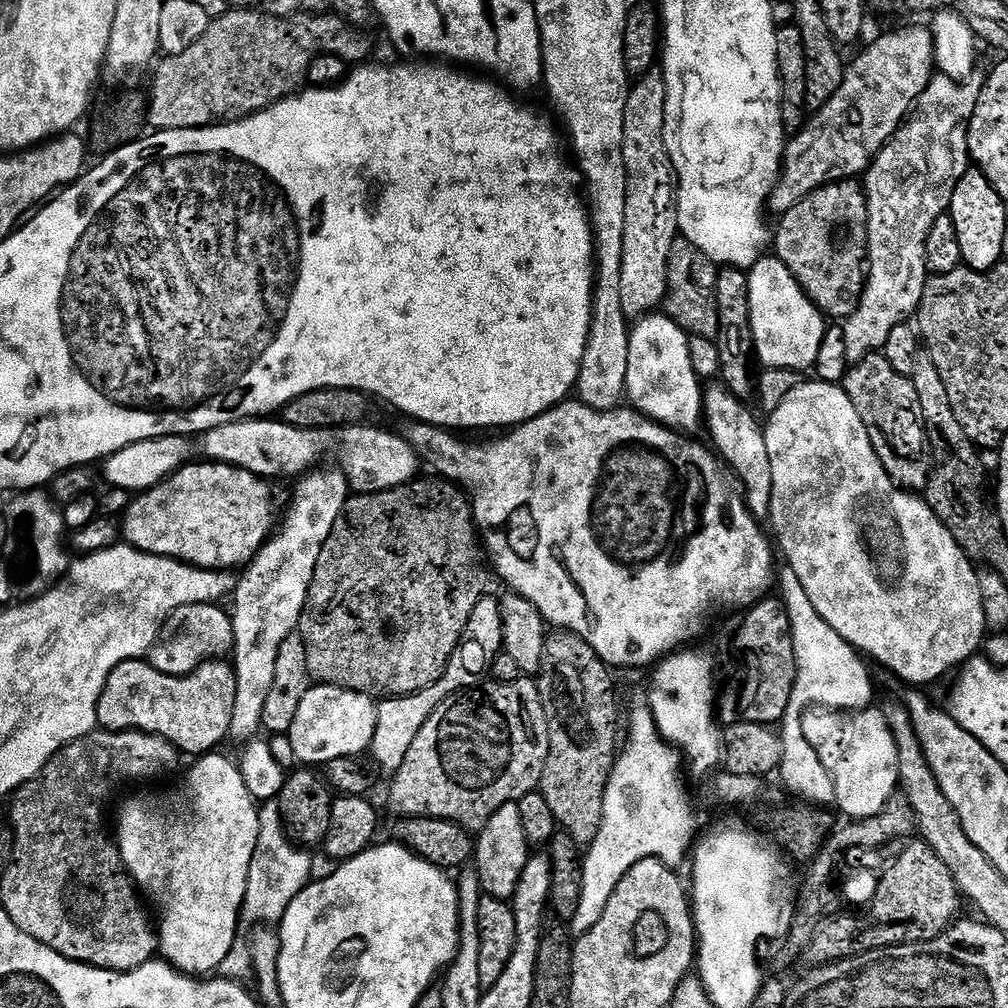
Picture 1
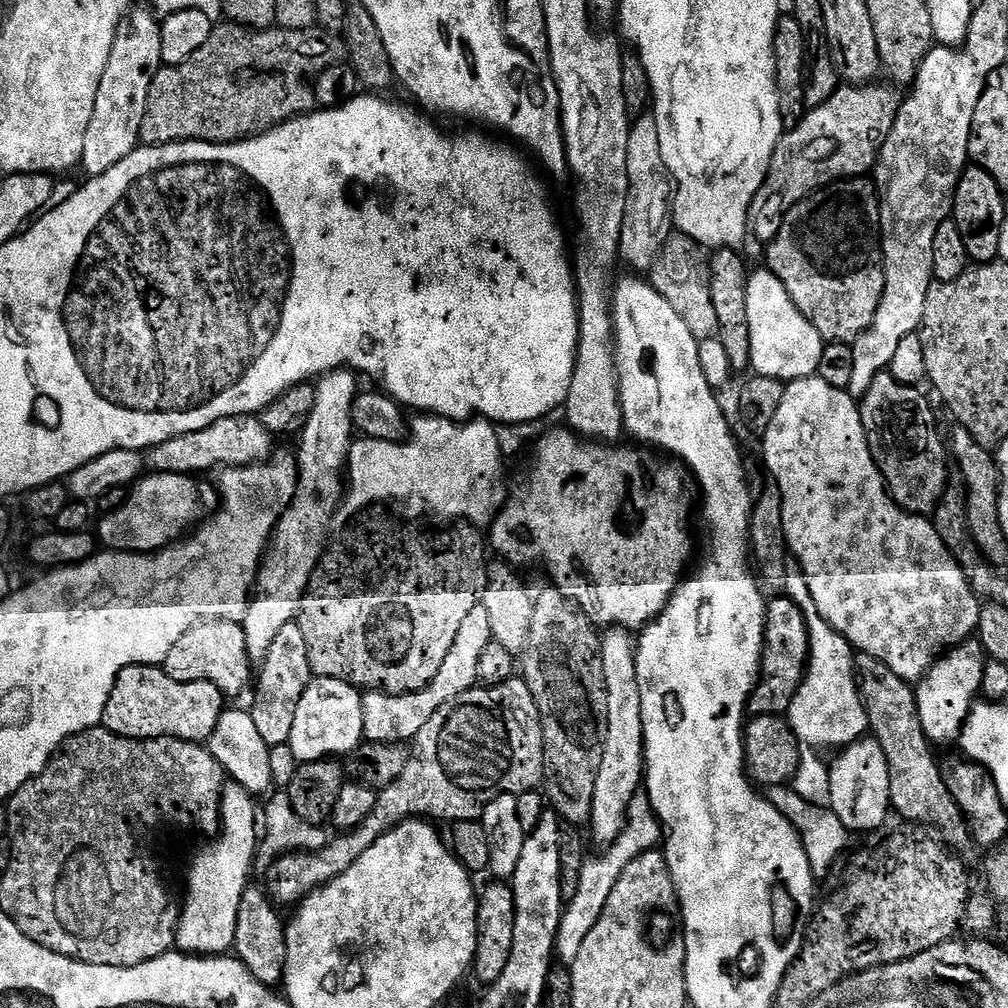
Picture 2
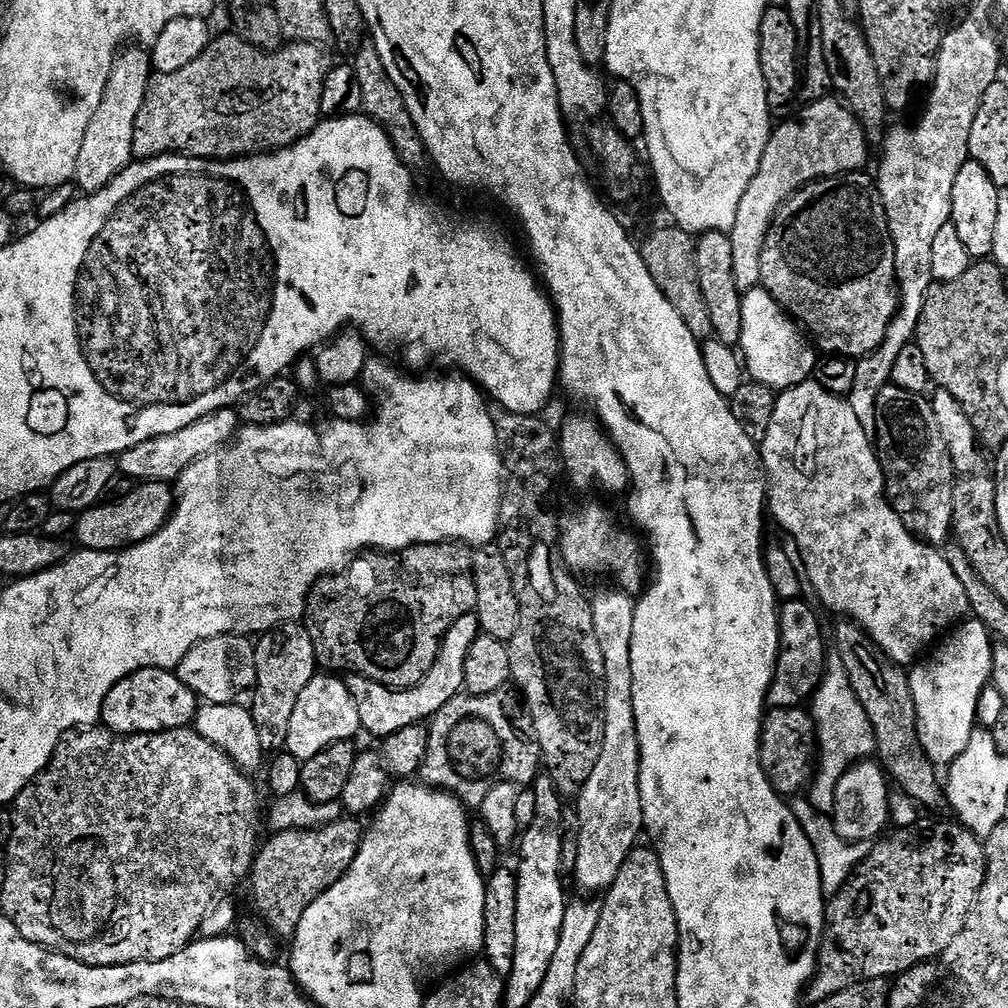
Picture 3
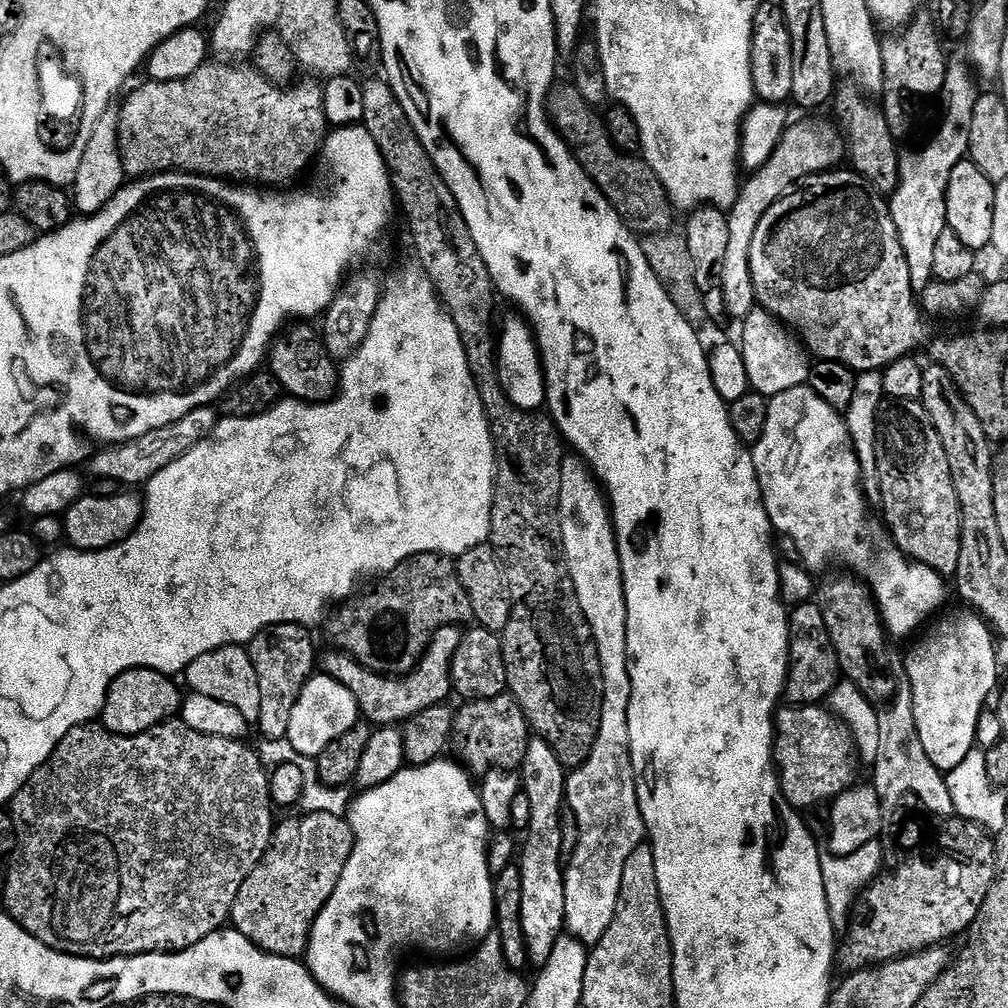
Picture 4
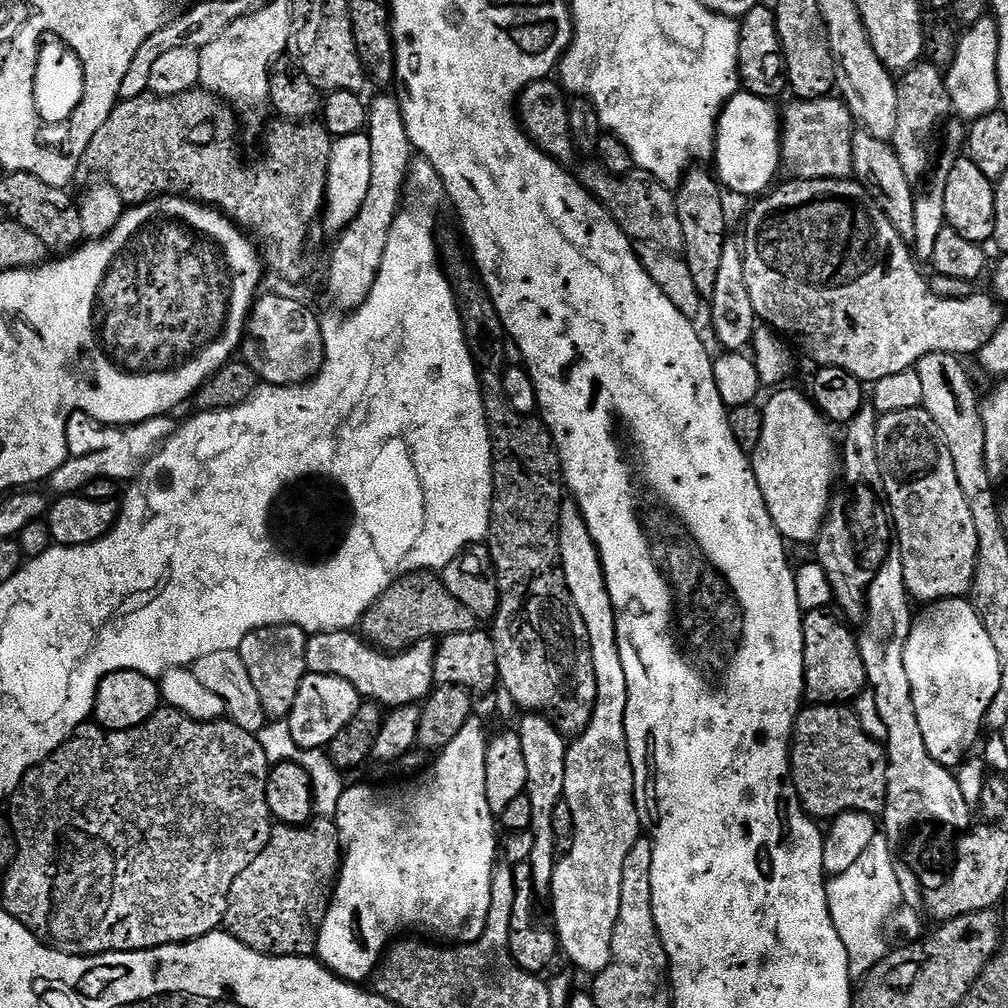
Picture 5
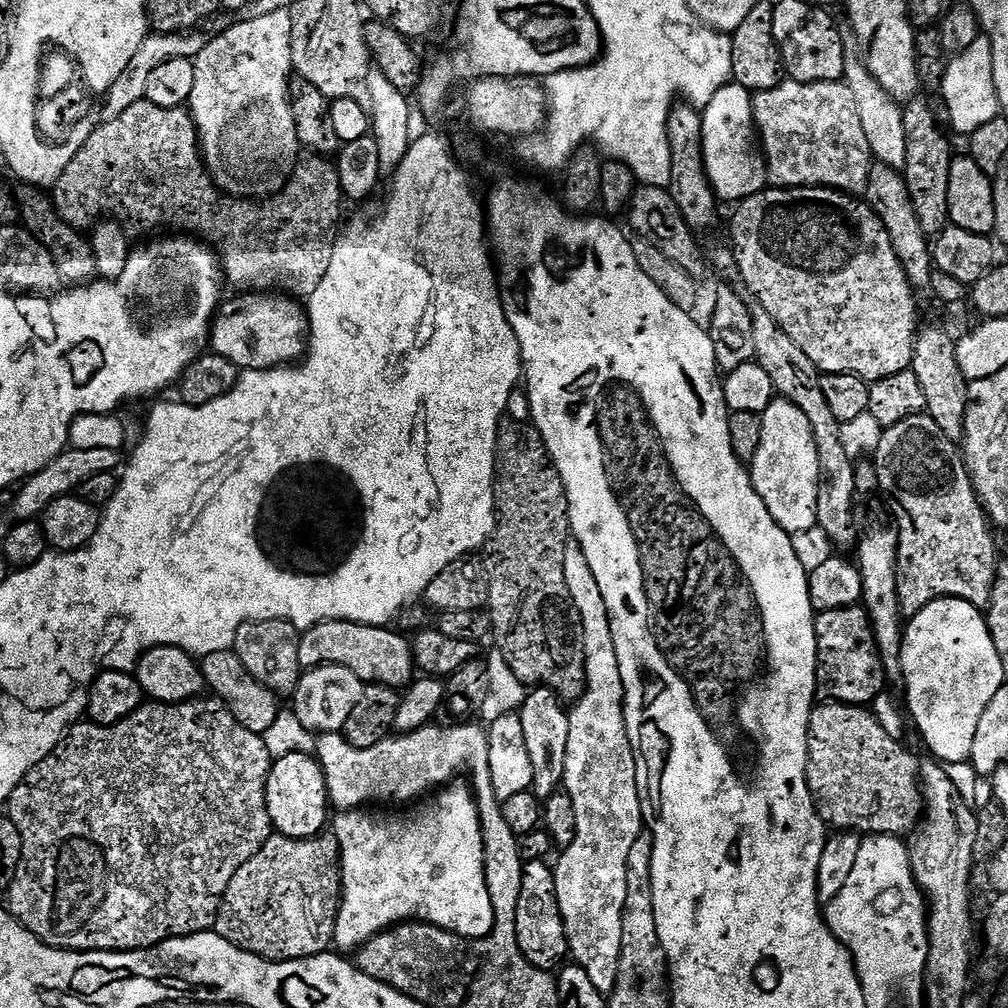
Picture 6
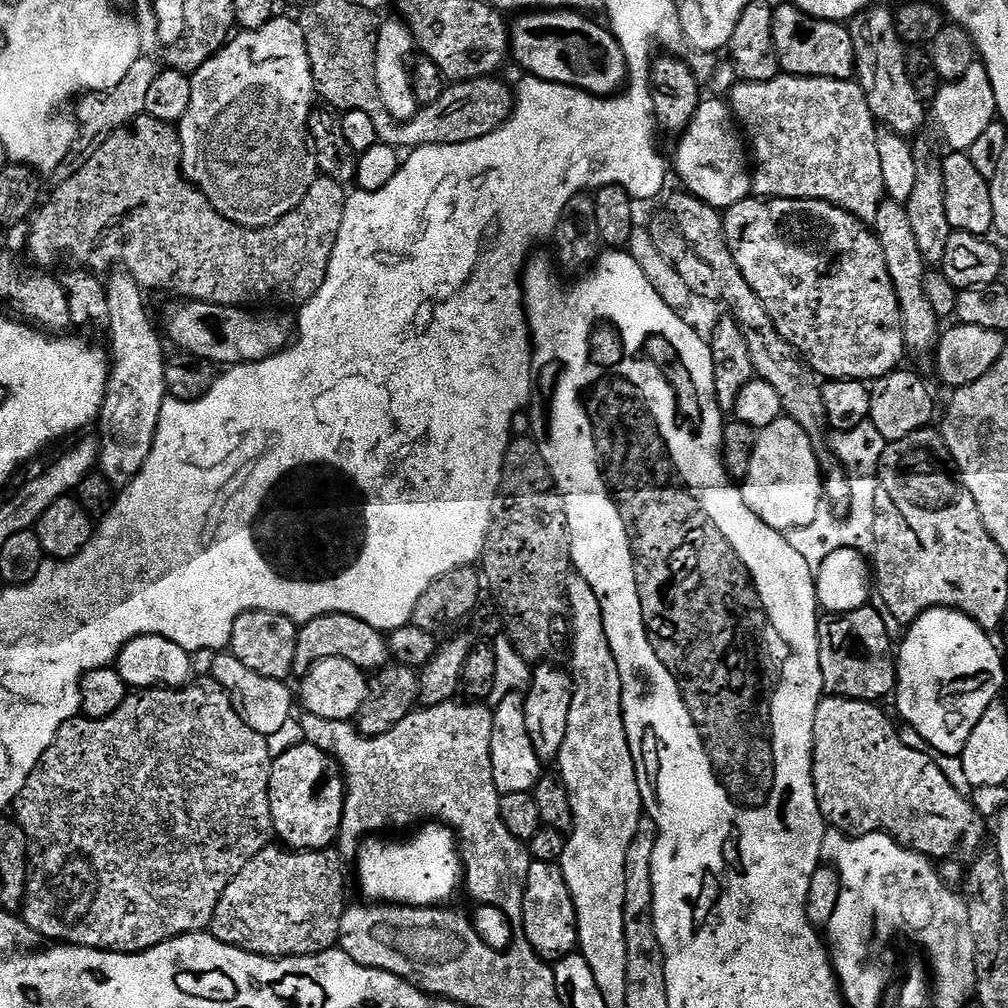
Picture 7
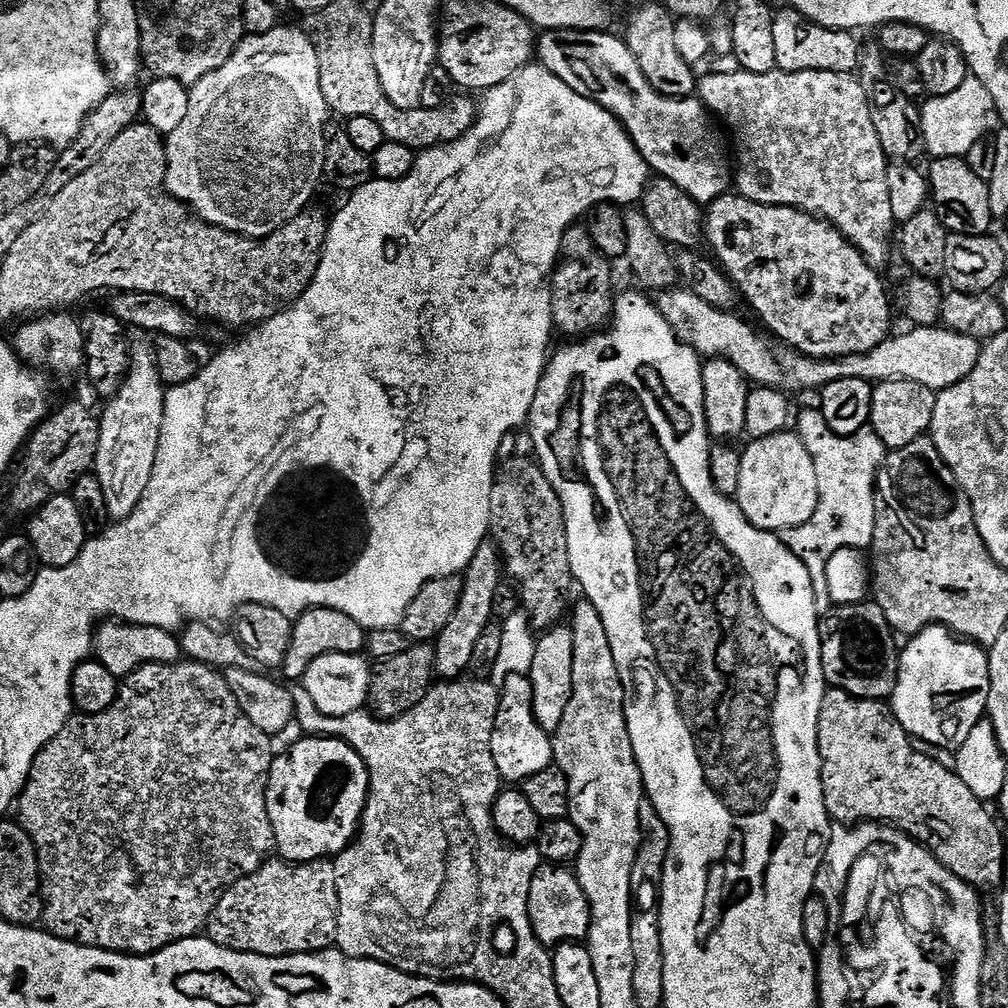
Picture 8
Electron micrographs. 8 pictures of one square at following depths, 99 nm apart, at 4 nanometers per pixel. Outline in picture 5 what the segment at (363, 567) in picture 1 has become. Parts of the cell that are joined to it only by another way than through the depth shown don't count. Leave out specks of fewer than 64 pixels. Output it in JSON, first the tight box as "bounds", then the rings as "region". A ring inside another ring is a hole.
{"bounds":[362,571,478,652],"region":[[[431,571],[414,572],[403,576],[386,589],[372,604],[362,621],[362,635],[365,640],[381,652],[405,652],[423,640],[443,638],[450,634],[475,632],[478,621],[450,590],[446,590],[443,579]]]}

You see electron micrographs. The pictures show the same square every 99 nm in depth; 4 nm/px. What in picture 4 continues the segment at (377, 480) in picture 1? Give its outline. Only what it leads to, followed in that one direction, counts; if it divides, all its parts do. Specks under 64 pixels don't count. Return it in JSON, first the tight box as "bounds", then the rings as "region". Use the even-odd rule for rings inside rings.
{"bounds":[92,405,218,486],"region":[[[213,405],[198,406],[190,410],[190,414],[178,418],[178,422],[170,422],[170,426],[150,430],[150,434],[142,434],[142,438],[127,440],[125,444],[101,447],[99,449],[101,452],[92,460],[93,477],[96,480],[114,478],[114,482],[118,482],[121,486],[147,485],[148,480],[154,478],[154,474],[158,474],[158,470],[166,470],[170,462],[182,458],[186,450],[190,450],[195,444],[202,442],[202,438],[210,435],[217,419],[218,412]]]}

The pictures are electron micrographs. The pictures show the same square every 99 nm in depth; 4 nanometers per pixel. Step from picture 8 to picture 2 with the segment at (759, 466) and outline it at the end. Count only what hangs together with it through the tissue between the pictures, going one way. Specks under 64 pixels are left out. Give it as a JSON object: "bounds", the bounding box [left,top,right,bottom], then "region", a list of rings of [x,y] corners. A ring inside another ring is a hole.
{"bounds":[762,374,982,682],"region":[[[819,374],[791,381],[782,394],[782,406],[778,406],[778,414],[774,414],[774,422],[770,422],[768,429],[762,433],[762,440],[764,440],[764,464],[768,467],[773,482],[776,483],[775,491],[782,502],[782,526],[786,534],[788,551],[795,556],[801,566],[806,585],[810,588],[810,595],[818,606],[818,614],[834,631],[844,636],[857,653],[886,662],[886,666],[890,666],[890,670],[894,670],[898,678],[919,682],[945,652],[963,644],[975,633],[982,601],[974,594],[970,582],[966,582],[966,574],[962,574],[958,562],[942,542],[935,523],[912,512],[905,512],[888,495],[888,485],[884,482],[884,476],[872,456],[864,433],[857,401],[849,396],[845,389],[830,386],[830,382],[826,382]]]}

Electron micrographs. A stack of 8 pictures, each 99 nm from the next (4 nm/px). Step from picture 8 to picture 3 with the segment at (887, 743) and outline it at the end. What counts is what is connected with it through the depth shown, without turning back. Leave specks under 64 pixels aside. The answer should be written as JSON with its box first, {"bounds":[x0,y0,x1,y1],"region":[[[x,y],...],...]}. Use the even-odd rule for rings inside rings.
{"bounds":[760,707,818,798],"region":[[[803,707],[771,709],[760,726],[760,761],[774,791],[785,798],[803,793],[800,791],[809,787],[818,768],[816,723],[811,711]]]}

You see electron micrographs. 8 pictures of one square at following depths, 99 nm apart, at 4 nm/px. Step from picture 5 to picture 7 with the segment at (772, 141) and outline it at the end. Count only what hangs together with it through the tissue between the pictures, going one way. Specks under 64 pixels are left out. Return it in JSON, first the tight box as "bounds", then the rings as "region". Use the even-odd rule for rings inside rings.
{"bounds":[676,99,753,210],"region":[[[701,99],[690,126],[679,137],[676,172],[685,189],[710,206],[727,210],[753,195],[750,152],[732,109],[720,100]]]}

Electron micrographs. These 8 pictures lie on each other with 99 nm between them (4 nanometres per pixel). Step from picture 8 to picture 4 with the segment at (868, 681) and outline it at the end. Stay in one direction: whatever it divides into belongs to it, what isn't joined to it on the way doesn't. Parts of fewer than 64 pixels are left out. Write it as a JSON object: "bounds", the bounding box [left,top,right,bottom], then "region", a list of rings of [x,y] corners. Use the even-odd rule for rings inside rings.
{"bounds":[783,602,841,706],"region":[[[815,602],[795,605],[788,618],[788,681],[784,683],[783,699],[792,706],[820,704],[829,699],[841,676],[840,663],[836,657],[834,646],[830,642],[826,622],[822,622],[822,610]]]}

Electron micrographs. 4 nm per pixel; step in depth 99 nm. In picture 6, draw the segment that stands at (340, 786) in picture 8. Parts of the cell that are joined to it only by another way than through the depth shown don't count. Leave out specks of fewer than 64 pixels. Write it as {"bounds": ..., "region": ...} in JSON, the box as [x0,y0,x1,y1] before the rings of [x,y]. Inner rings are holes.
{"bounds":[266,750,330,840],"region":[[[304,750],[285,752],[273,763],[266,782],[266,806],[272,827],[279,835],[308,840],[325,831],[330,820],[330,801],[324,771],[315,755]]]}

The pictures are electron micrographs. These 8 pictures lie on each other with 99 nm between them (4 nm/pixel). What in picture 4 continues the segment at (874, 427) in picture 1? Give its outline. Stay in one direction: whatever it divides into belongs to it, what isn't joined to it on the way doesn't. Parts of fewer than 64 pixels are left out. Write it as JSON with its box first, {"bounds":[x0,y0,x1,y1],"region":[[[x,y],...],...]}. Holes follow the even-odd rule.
{"bounds":[876,400,962,578],"region":[[[894,400],[881,407],[876,475],[880,477],[878,500],[884,503],[882,520],[895,547],[909,560],[930,566],[945,578],[951,577],[958,570],[962,554],[962,514],[954,490],[954,478],[950,474],[950,462],[946,458],[946,446],[942,446],[942,438],[938,438],[938,430],[934,430],[934,422],[920,400]]]}

